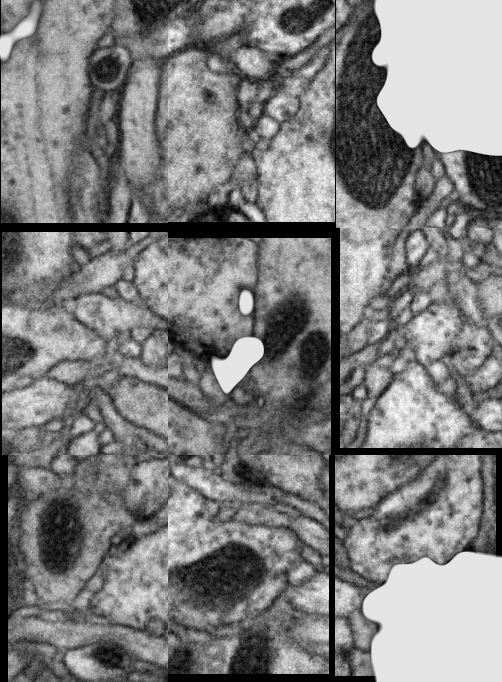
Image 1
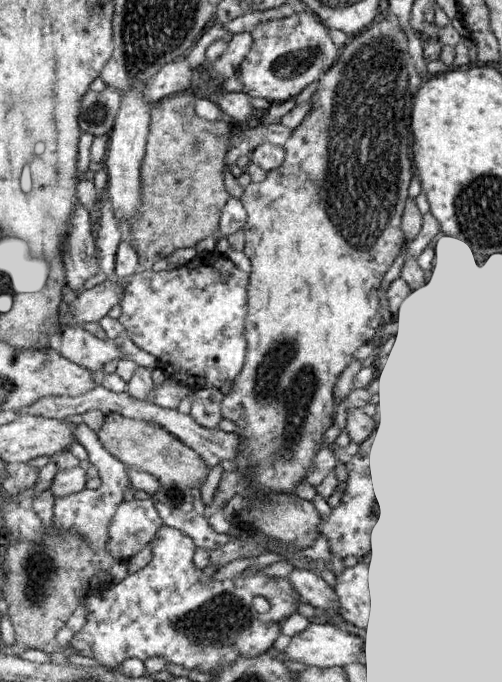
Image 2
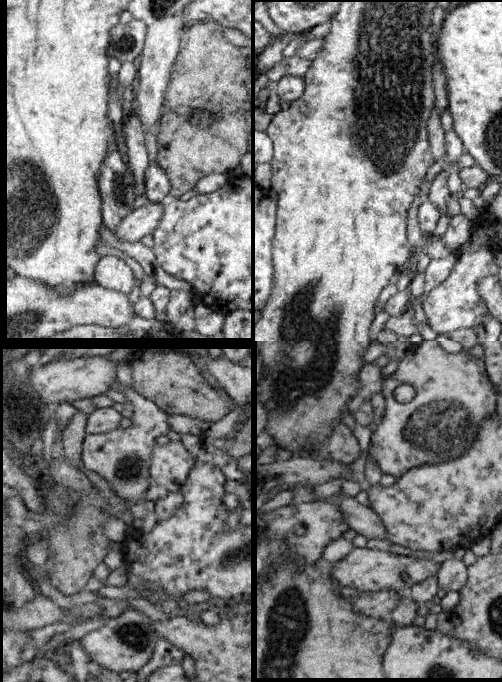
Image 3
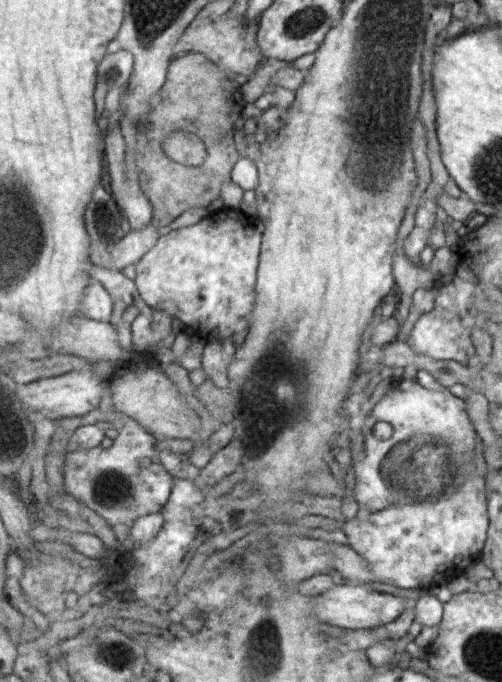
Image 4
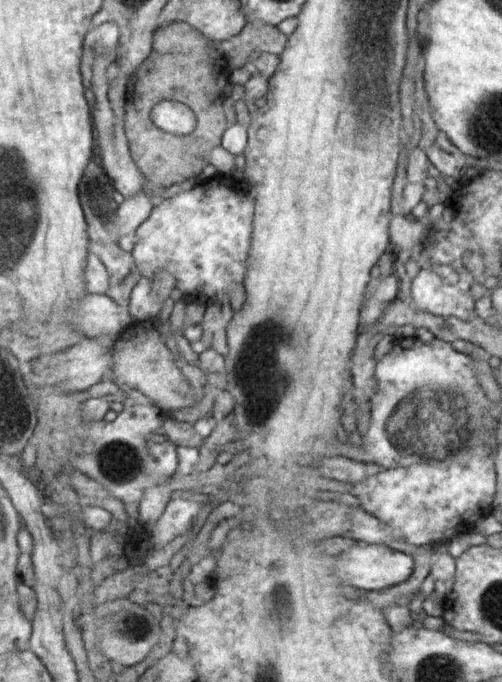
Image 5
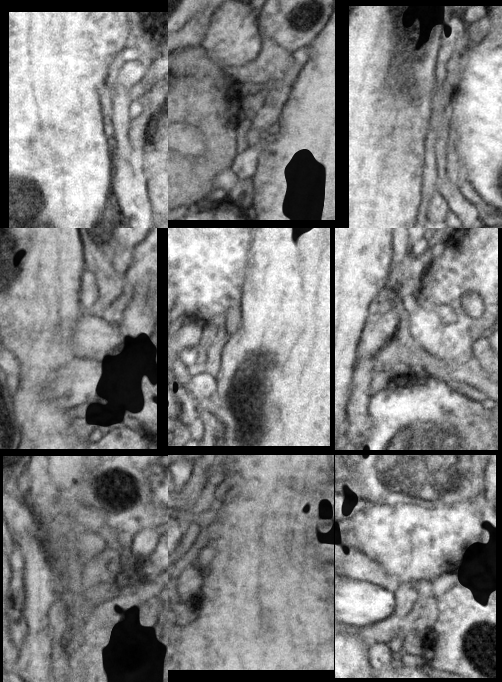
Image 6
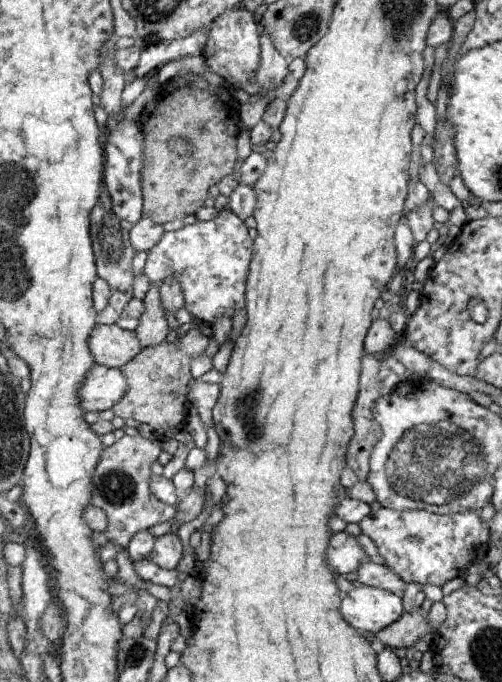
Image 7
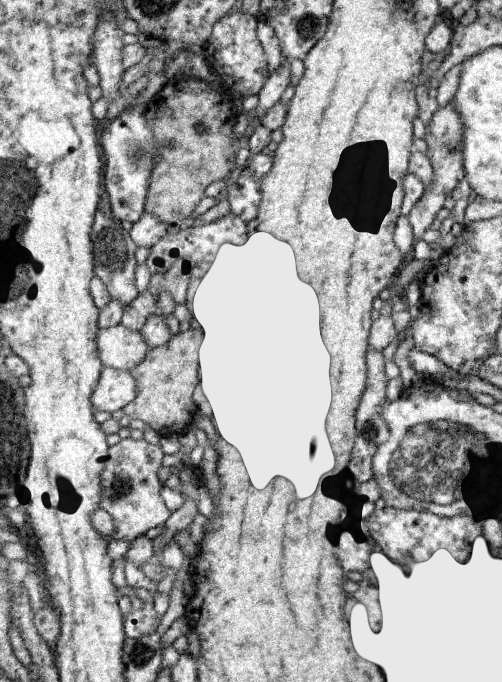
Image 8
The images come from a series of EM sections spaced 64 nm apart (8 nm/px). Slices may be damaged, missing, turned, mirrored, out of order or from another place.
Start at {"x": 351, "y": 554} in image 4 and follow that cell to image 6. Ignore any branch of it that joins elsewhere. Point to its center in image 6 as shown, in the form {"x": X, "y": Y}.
{"x": 358, "y": 566}

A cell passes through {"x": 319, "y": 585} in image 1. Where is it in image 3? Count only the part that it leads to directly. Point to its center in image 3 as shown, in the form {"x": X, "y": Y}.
{"x": 369, "y": 570}

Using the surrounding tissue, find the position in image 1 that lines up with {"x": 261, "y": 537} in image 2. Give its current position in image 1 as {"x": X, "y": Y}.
{"x": 269, "y": 488}

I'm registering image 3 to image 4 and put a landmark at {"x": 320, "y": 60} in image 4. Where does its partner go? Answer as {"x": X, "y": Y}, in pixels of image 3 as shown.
{"x": 331, "y": 31}

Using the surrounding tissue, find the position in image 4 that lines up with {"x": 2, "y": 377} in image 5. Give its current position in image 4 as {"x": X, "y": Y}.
{"x": 0, "y": 398}

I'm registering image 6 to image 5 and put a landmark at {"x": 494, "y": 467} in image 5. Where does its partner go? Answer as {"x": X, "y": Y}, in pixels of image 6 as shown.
{"x": 481, "y": 508}

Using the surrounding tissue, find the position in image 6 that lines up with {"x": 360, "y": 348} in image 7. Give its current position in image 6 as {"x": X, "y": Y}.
{"x": 356, "y": 343}

